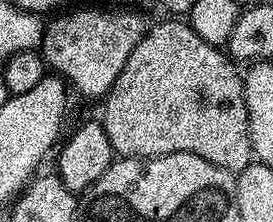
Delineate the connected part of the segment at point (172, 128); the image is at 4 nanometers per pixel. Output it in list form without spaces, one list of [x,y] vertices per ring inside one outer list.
[[[165,19],[169,20],[155,25],[154,28],[152,25],[146,31],[144,38],[139,42],[139,46],[135,46],[135,50],[131,50],[131,58],[127,58],[123,70],[119,70],[119,78],[115,78],[111,90],[103,97],[105,113],[100,113],[99,119],[107,130],[107,138],[111,142],[114,153],[121,158],[144,158],[146,156],[166,156],[167,154],[175,154],[176,152],[186,152],[187,154],[195,154],[199,158],[203,158],[207,162],[211,162],[228,172],[234,174],[242,172],[248,164],[254,163],[255,157],[253,147],[251,146],[249,119],[247,118],[245,82],[242,73],[240,71],[237,73],[238,65],[218,45],[203,42],[203,38],[199,38],[199,34],[195,34],[193,27],[184,19]]]

